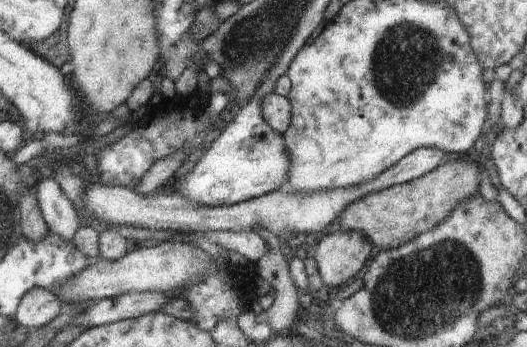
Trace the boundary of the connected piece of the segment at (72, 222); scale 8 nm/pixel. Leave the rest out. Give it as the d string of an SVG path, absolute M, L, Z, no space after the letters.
M53 177L36 178L32 184L49 231L63 237L63 241L72 241L83 221L79 219L69 197Z

